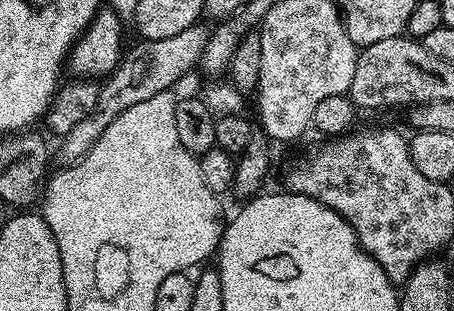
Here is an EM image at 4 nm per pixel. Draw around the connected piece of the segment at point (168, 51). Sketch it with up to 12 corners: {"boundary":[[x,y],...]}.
{"boundary":[[204,22],[137,39],[100,84],[98,106],[60,141],[60,164],[85,156],[130,106],[175,89],[200,63]]}

